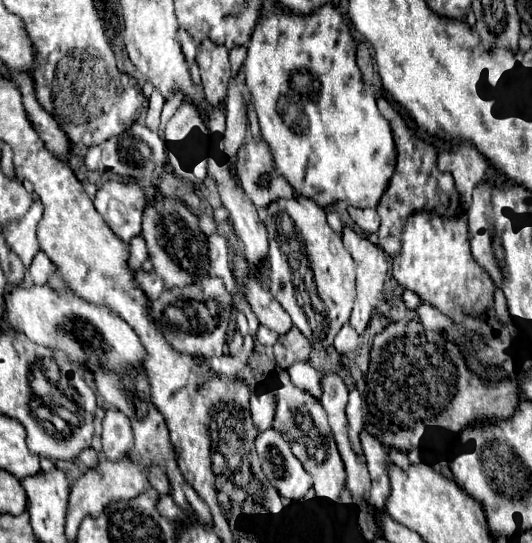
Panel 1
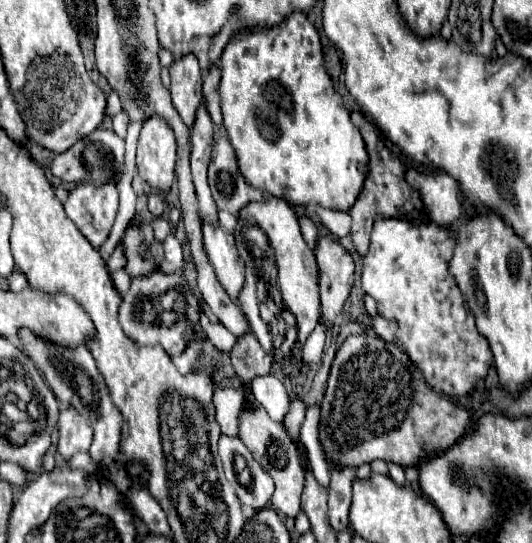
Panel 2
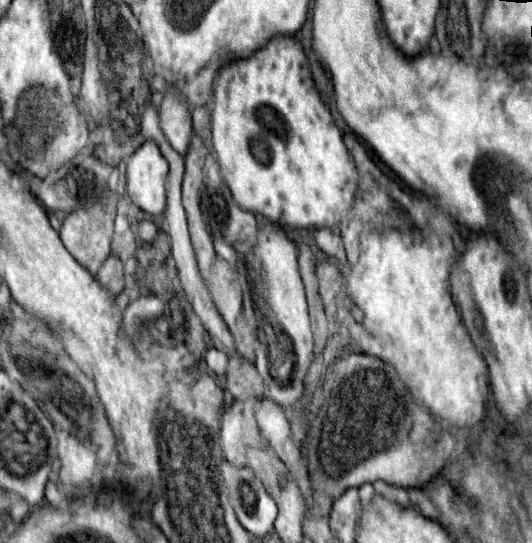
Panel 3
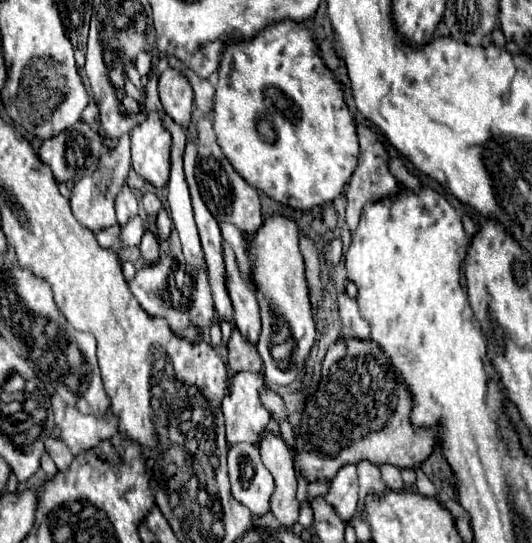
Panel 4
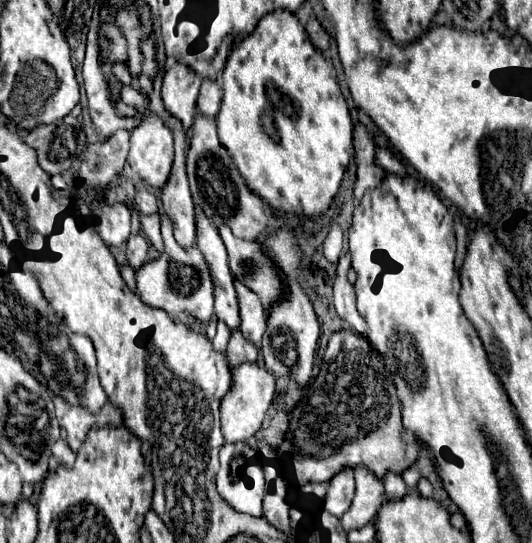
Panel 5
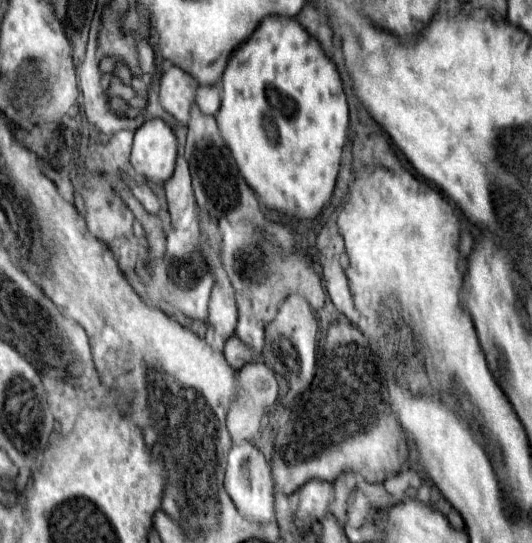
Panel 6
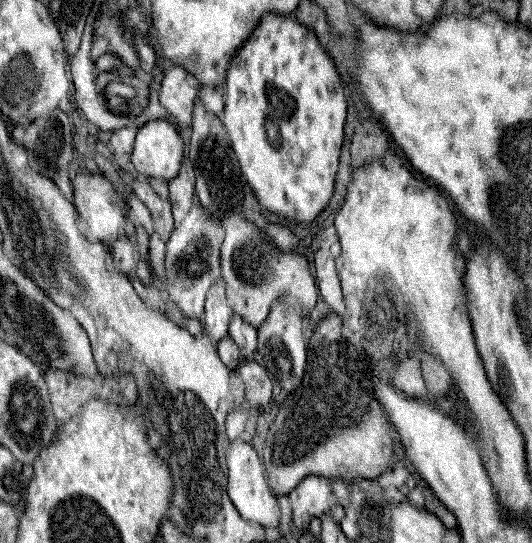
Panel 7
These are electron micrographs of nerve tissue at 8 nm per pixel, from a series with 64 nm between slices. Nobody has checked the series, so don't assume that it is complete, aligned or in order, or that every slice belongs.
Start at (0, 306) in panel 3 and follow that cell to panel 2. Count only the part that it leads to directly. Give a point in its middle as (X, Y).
(17, 282)

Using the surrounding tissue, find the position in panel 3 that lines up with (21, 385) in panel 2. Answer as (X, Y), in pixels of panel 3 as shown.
(21, 416)

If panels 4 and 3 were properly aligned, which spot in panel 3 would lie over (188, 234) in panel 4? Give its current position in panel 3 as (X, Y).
(183, 259)

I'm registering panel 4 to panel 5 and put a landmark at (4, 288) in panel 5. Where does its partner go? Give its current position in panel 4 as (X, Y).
(8, 284)

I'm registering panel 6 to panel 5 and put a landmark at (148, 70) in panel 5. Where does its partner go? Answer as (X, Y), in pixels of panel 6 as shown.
(148, 73)

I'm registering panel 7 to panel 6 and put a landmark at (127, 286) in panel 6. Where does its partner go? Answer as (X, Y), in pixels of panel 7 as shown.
(128, 287)

